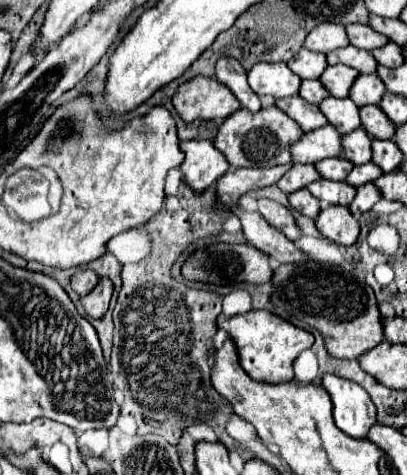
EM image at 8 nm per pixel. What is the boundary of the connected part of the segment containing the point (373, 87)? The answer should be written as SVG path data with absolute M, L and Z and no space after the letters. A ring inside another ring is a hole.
M370 73L370 75L358 75L356 77L348 97L358 107L362 107L362 105L378 105L382 95L384 95L384 91L386 91L386 87L380 81L380 77L376 73Z

